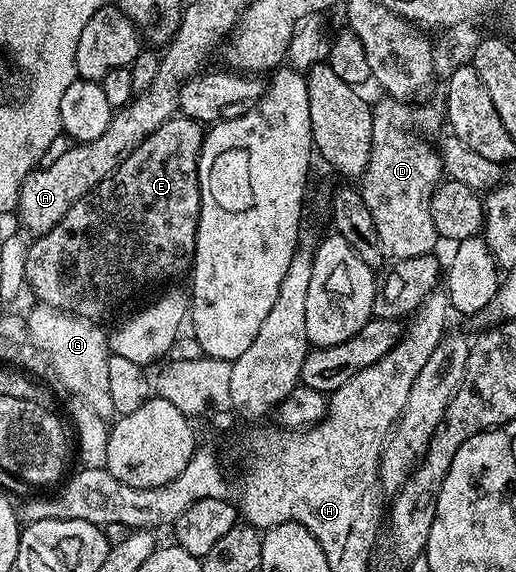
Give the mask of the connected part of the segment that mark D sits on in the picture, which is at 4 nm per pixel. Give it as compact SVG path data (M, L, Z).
M391 96L381 99L372 106L370 160L358 189L362 200L366 200L366 208L370 208L378 244L382 244L389 259L430 254L438 243L434 220L430 220L430 200L442 178L440 155L412 135L420 118L407 101Z

